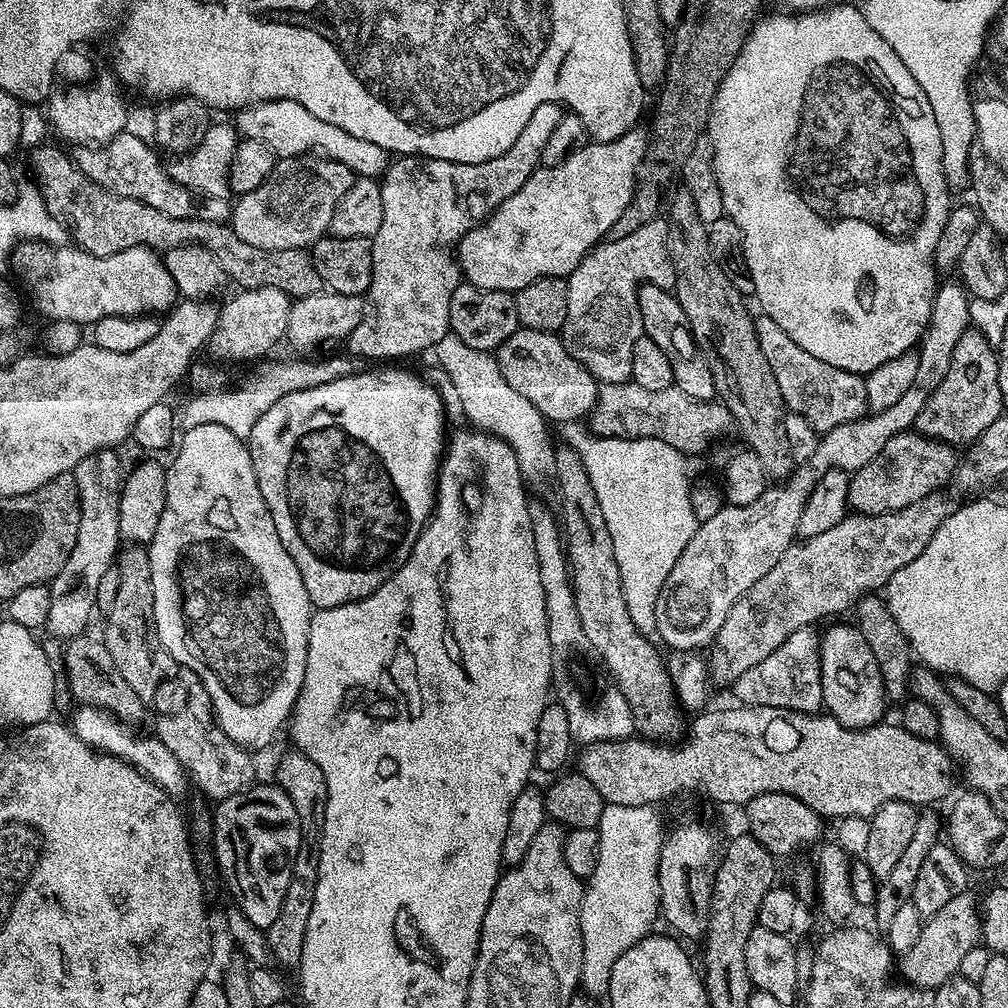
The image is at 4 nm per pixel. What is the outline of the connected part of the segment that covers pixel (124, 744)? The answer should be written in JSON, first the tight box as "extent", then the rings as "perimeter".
{"extent":[70,704,190,798],"perimeter":[[[89,704],[77,707],[77,712],[70,719],[72,733],[82,742],[86,742],[90,747],[98,752],[107,752],[110,756],[117,756],[120,760],[125,760],[130,766],[134,766],[143,776],[153,780],[158,787],[167,795],[173,798],[181,798],[190,789],[190,777],[185,772],[183,766],[166,750],[166,746],[155,735],[139,736],[136,730],[133,730],[123,720],[117,716],[111,716],[106,710],[95,708]]]}

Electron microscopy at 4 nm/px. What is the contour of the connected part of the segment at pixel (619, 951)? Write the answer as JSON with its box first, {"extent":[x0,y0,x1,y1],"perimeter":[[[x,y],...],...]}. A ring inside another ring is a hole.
{"extent":[580,804,666,997],"perimeter":[[[605,804],[600,819],[598,838],[598,866],[584,884],[584,897],[580,903],[580,929],[582,930],[582,970],[580,983],[589,997],[607,997],[610,974],[614,974],[614,962],[653,931],[652,923],[660,910],[660,851],[664,845],[666,828],[660,825],[660,816],[653,806],[618,806]]]}

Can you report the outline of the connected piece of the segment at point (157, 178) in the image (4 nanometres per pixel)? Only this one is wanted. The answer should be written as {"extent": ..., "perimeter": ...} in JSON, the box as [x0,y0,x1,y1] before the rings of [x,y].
{"extent":[74,130,233,224],"perimeter":[[[131,130],[119,132],[113,140],[99,146],[80,146],[75,149],[74,163],[86,178],[98,186],[122,198],[141,200],[146,206],[154,206],[170,218],[192,218],[223,224],[231,221],[233,205],[228,200],[201,196],[182,186],[170,175],[167,167],[156,161],[156,156],[144,140],[139,140]]]}

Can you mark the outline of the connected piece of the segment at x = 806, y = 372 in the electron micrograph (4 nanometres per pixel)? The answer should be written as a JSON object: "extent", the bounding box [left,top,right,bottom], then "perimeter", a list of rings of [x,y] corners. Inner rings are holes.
{"extent":[754,314,869,434],"perimeter":[[[760,314],[754,321],[758,346],[762,346],[762,354],[766,354],[766,362],[770,362],[774,378],[778,378],[778,390],[782,390],[788,412],[806,418],[817,434],[823,434],[834,430],[839,424],[859,420],[869,411],[865,377],[861,373],[838,370],[838,366],[830,366],[830,362],[814,358],[814,354],[806,354],[806,350],[802,350],[790,334],[776,325],[774,318]]]}

